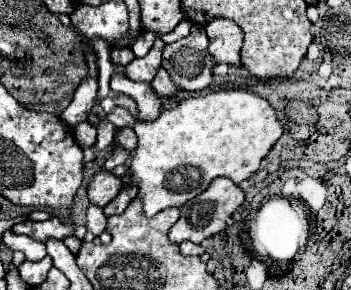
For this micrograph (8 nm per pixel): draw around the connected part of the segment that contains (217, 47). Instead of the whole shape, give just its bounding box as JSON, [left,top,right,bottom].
[205,17,243,65]

